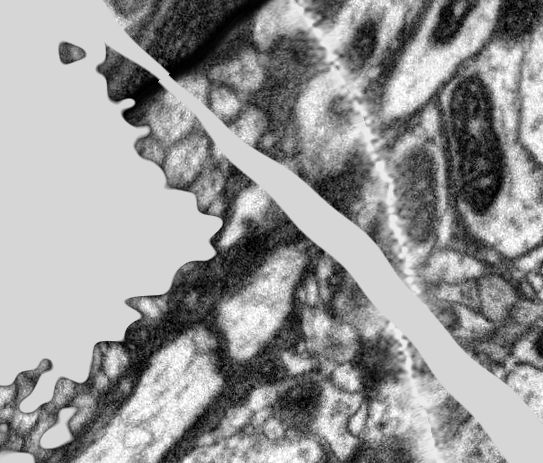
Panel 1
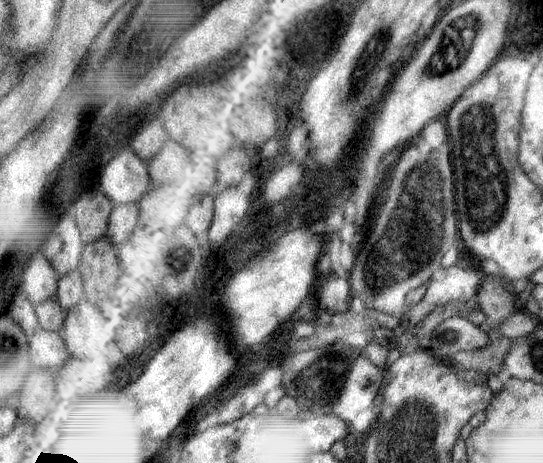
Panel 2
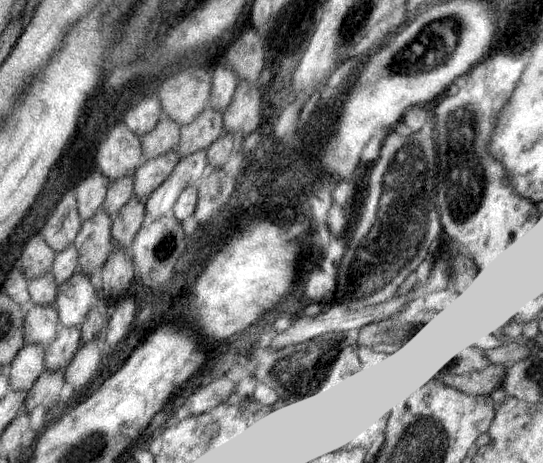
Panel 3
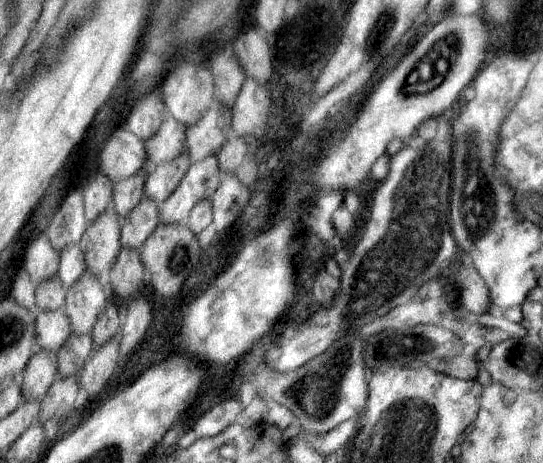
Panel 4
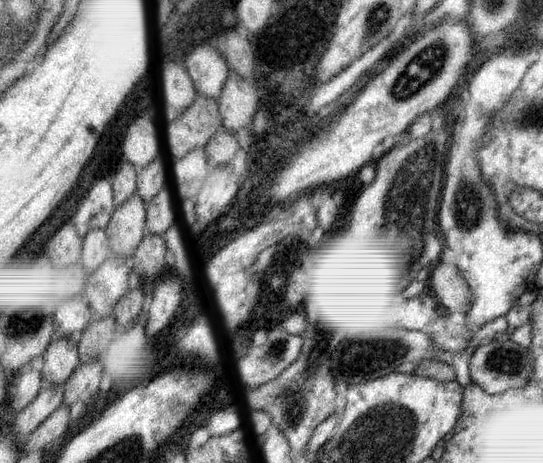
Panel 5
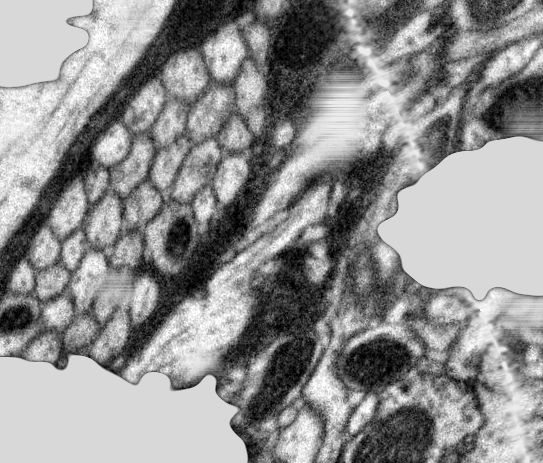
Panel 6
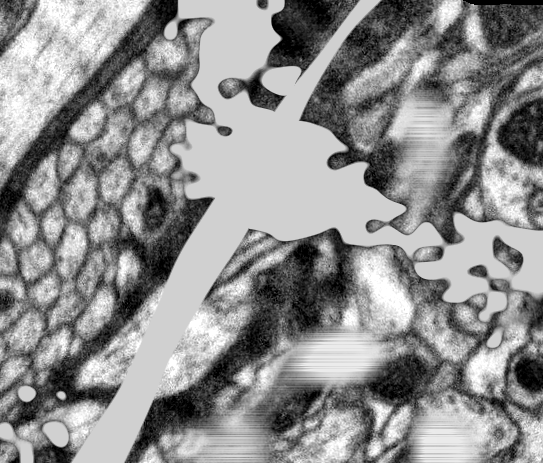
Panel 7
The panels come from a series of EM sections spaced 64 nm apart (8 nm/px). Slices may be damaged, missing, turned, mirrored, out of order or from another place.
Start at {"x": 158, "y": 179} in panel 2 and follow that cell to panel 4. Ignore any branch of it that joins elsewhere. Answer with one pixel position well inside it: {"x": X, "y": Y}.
{"x": 170, "y": 143}

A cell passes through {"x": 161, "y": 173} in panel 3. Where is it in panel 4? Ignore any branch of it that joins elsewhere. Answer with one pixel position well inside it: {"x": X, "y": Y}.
{"x": 163, "y": 181}

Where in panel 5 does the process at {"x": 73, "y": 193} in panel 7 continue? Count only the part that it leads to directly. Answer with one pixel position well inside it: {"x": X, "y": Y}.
{"x": 127, "y": 227}

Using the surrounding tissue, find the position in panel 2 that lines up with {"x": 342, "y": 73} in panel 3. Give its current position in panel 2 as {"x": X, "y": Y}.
{"x": 364, "y": 88}

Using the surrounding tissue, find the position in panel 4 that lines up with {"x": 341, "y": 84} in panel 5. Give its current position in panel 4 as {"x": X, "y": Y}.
{"x": 351, "y": 81}

